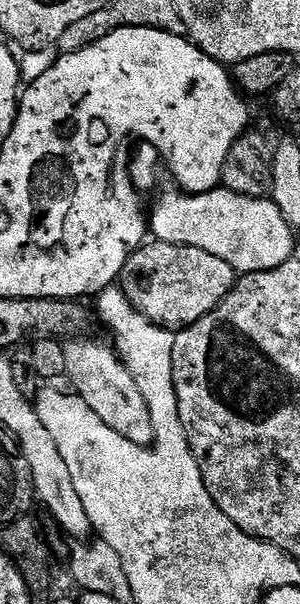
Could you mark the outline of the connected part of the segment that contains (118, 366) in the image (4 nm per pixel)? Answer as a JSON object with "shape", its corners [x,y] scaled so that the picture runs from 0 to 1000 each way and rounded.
{"shape":[[[230,560],[210,570],[223,596],[217,623],[243,634],[240,647],[277,666],[290,666],[290,672],[303,672],[303,679],[317,679],[317,685],[343,692],[353,705],[383,712],[383,719],[423,725],[423,732],[450,732],[480,742],[500,740],[517,728],[503,685],[477,652],[463,652],[450,626],[437,626],[437,613],[423,613],[403,591],[367,571],[360,576],[323,563],[270,561],[283,560]]]}

